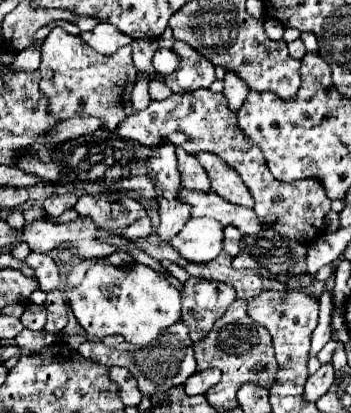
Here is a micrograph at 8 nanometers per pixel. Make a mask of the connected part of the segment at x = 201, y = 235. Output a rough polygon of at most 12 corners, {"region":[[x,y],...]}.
{"region":[[192,217],[172,247],[192,263],[222,251],[222,225]]}

